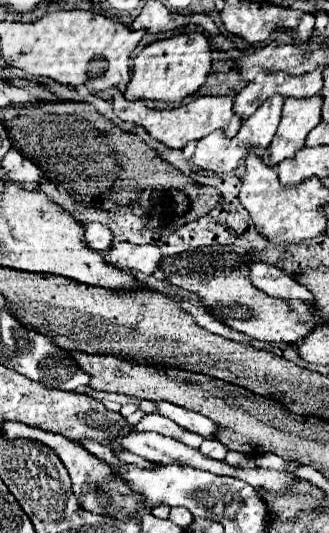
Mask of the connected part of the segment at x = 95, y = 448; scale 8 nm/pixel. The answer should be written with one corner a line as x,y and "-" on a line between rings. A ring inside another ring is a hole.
85,439
80,444
86,448
90,453
98,457
99,459
107,462
110,465
115,466
124,466
126,463
120,461
112,452
111,449
107,448
106,446
103,446
99,444
98,442
95,442
92,439

